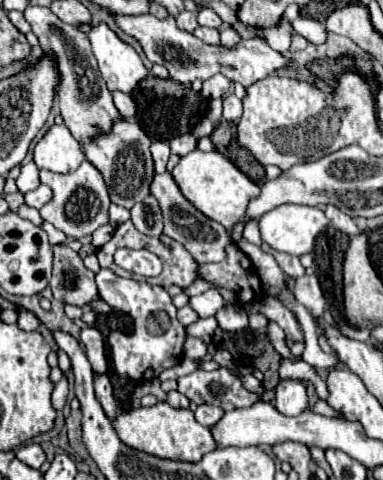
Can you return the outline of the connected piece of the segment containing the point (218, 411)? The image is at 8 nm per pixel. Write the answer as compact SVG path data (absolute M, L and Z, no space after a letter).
M201 404L195 410L197 422L203 424L203 426L207 426L207 428L213 428L223 418L223 414L225 414L223 408L219 408L219 406L207 406L207 404Z

